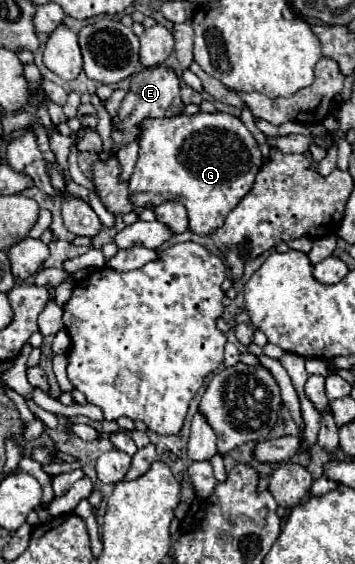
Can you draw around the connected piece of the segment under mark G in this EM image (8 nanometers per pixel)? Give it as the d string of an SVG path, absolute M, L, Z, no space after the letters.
M195 113L173 119L145 119L143 135L139 139L139 159L129 179L129 193L135 207L147 203L159 205L163 201L177 201L189 213L189 229L197 235L209 235L225 223L229 211L251 191L255 175L263 165L259 145L241 119L229 113Z

